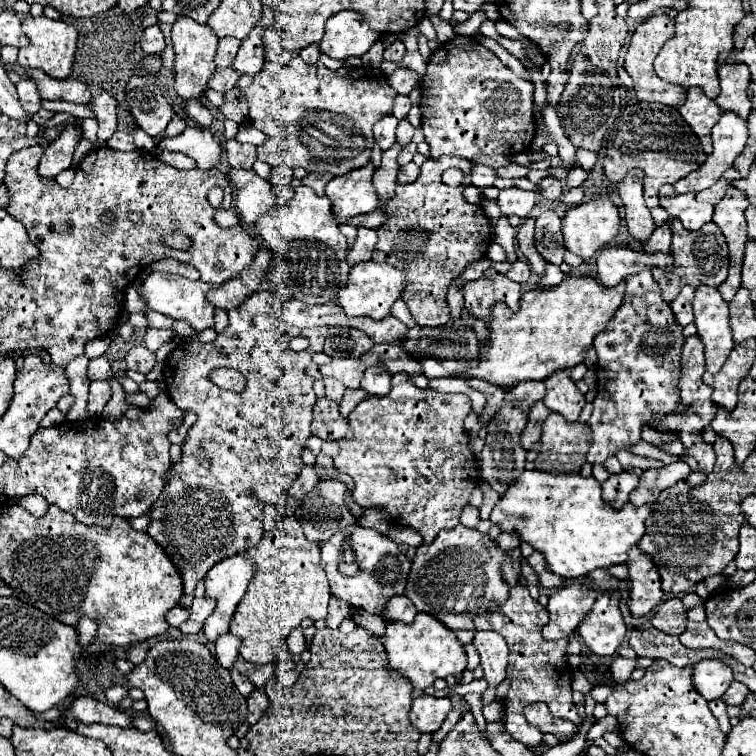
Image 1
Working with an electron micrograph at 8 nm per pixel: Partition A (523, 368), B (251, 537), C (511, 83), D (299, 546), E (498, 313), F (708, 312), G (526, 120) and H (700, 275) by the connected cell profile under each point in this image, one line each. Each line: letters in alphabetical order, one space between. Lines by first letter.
A E
B
C G
D
F
H

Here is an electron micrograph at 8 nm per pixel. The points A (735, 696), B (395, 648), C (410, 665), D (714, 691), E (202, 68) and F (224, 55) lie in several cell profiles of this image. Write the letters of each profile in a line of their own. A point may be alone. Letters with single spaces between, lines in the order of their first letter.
A
B C
D
E
F

